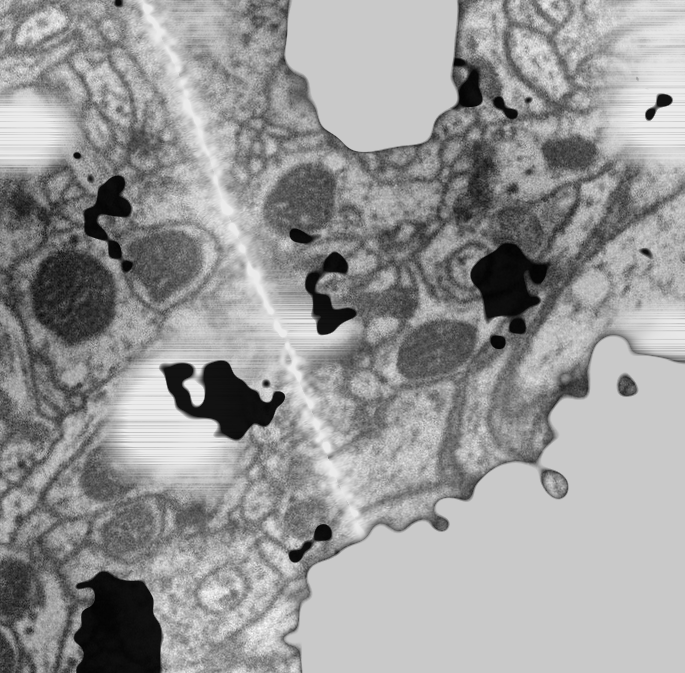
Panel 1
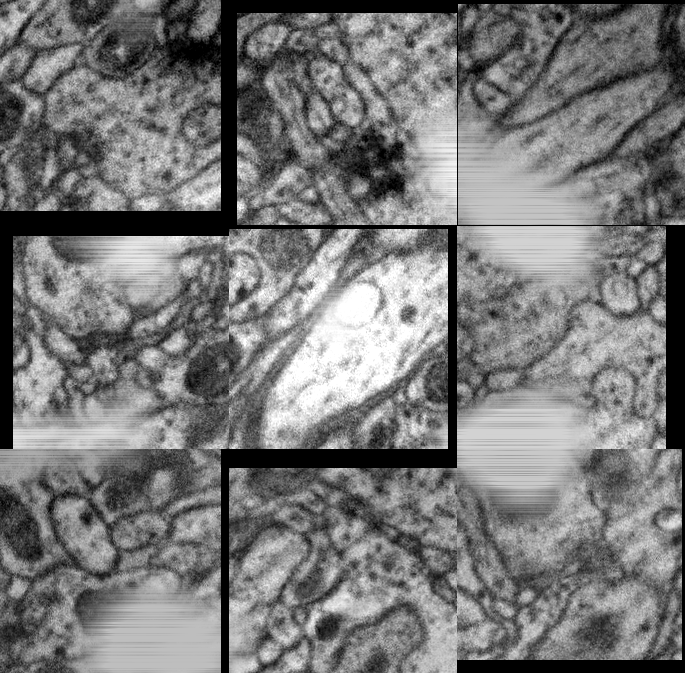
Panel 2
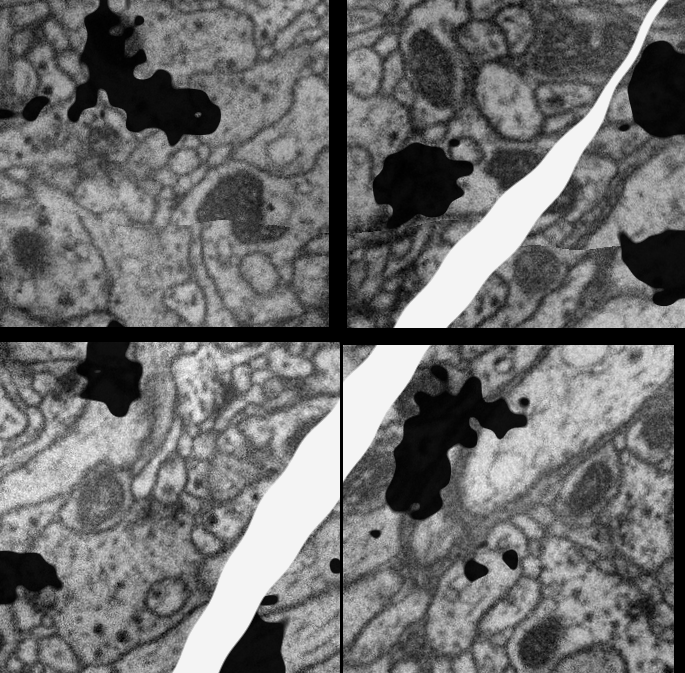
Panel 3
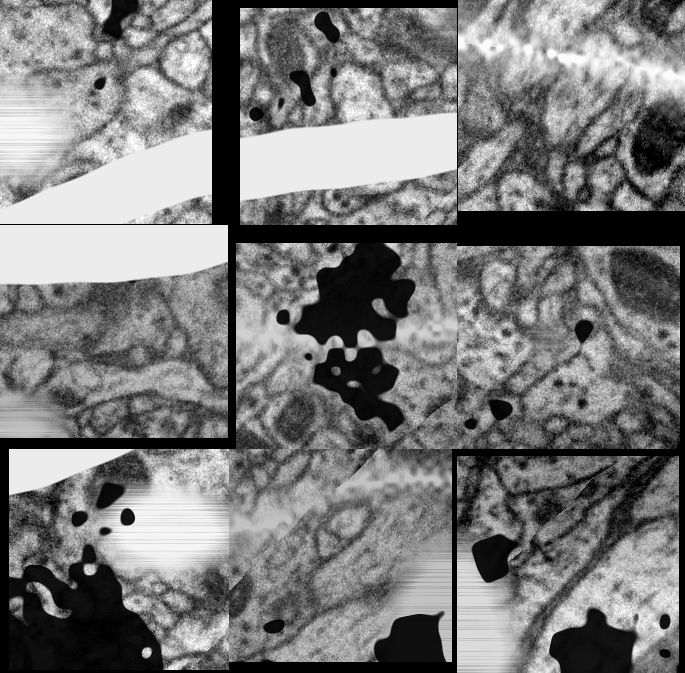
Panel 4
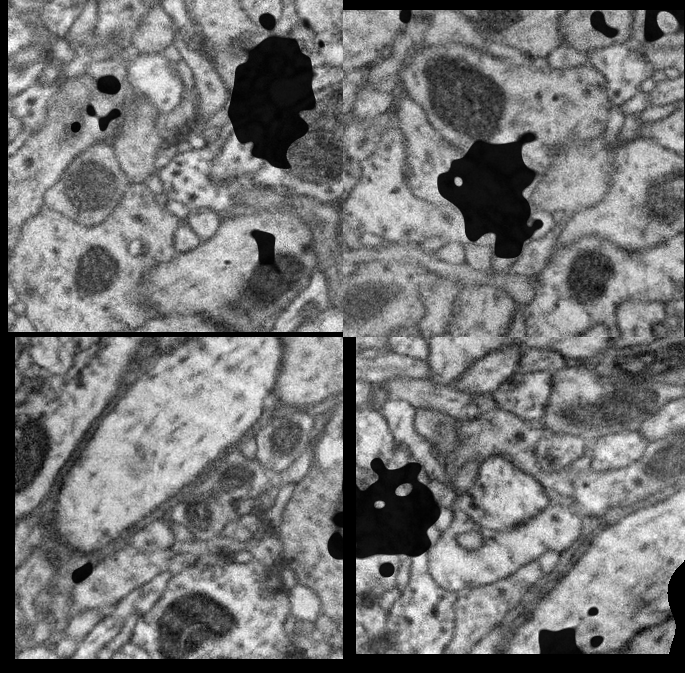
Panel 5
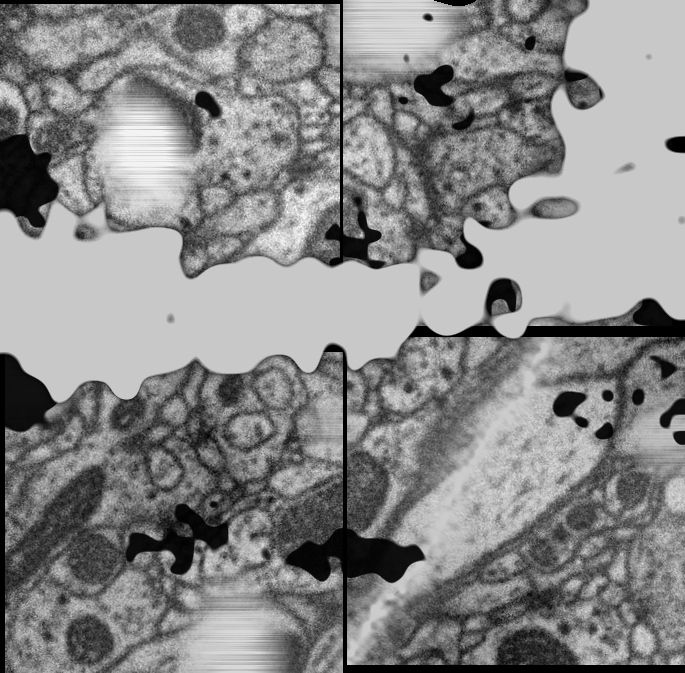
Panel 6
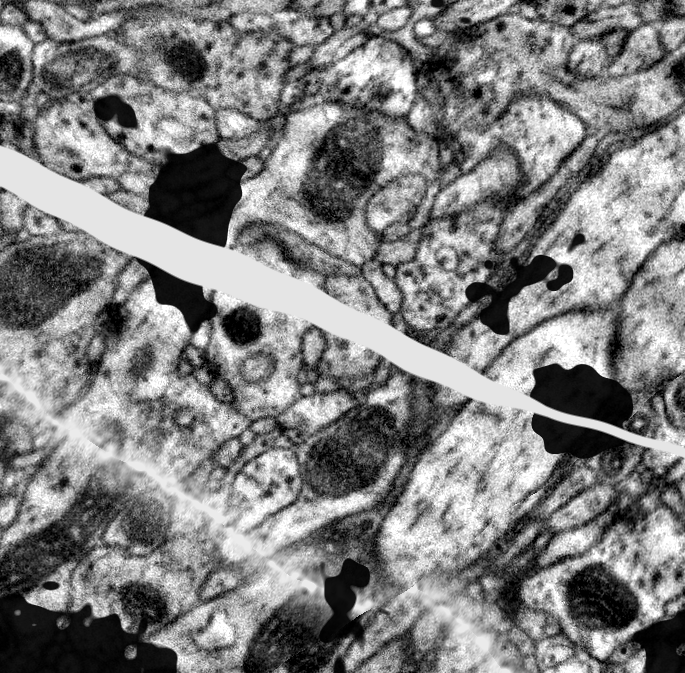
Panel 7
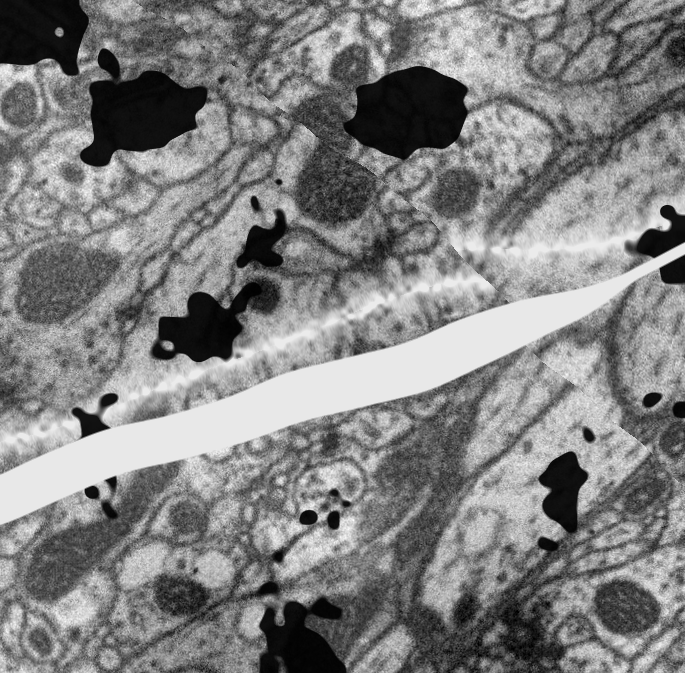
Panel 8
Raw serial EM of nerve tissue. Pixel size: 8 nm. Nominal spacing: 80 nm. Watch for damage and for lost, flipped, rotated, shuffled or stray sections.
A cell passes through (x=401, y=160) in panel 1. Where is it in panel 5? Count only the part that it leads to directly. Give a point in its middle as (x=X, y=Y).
(x=581, y=287)

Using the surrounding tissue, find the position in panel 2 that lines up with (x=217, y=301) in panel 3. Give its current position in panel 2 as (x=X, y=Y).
(x=49, y=326)

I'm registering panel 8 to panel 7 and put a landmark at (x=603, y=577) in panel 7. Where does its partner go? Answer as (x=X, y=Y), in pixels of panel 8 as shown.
(x=626, y=584)

